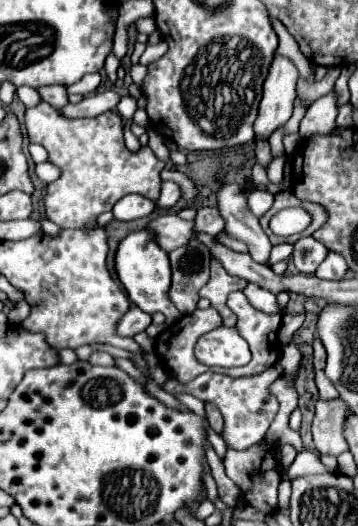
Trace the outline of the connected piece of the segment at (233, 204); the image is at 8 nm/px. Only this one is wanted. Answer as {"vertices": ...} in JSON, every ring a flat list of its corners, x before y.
{"vertices":[[222,181,216,197,218,197,218,211,226,223,224,231,234,239,244,241,248,245,248,253,252,255,254,261,266,263,272,245,270,245,266,233,262,231,258,219,248,209,246,191,236,183]]}

